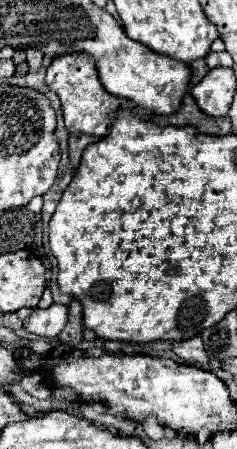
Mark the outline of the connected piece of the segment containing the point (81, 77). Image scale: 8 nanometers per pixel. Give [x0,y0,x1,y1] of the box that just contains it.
[45,52,131,136]

